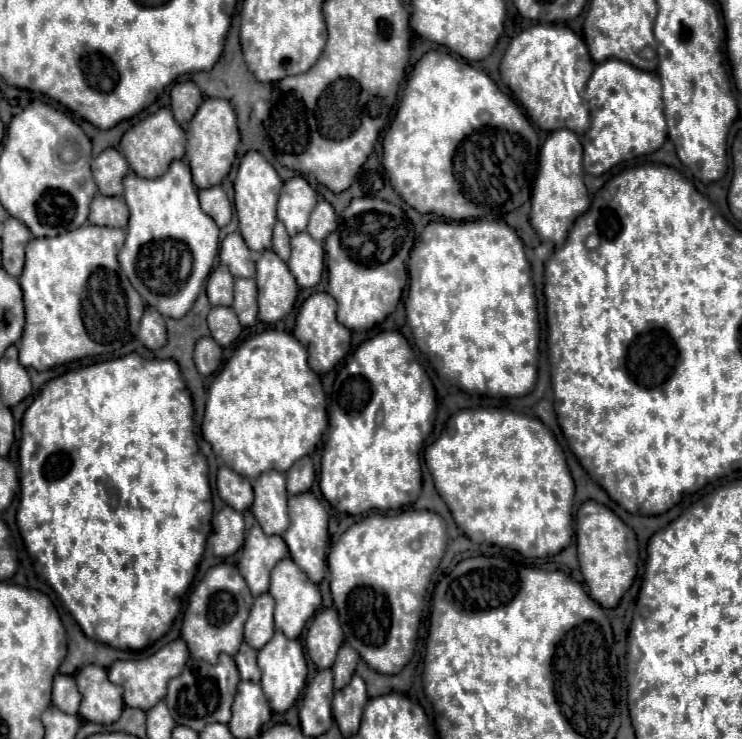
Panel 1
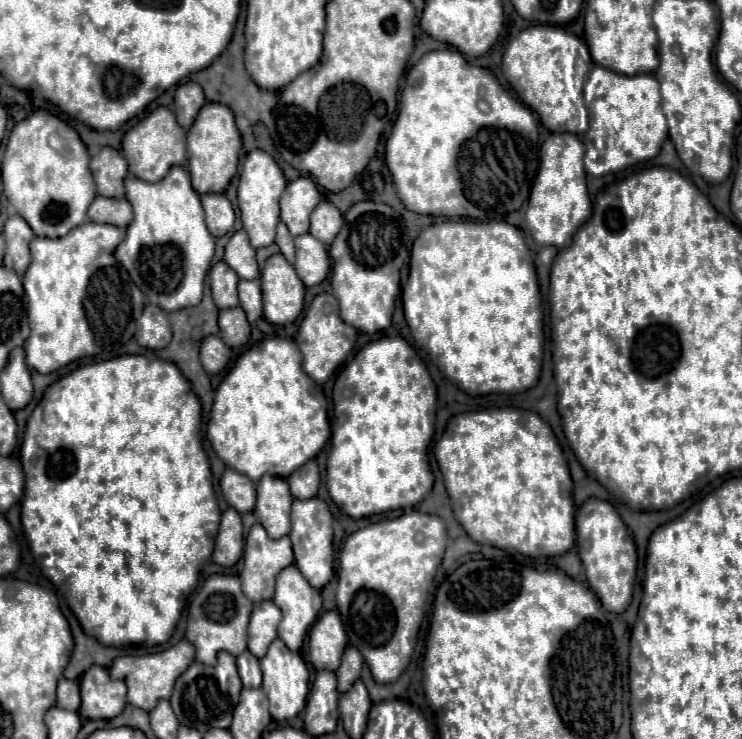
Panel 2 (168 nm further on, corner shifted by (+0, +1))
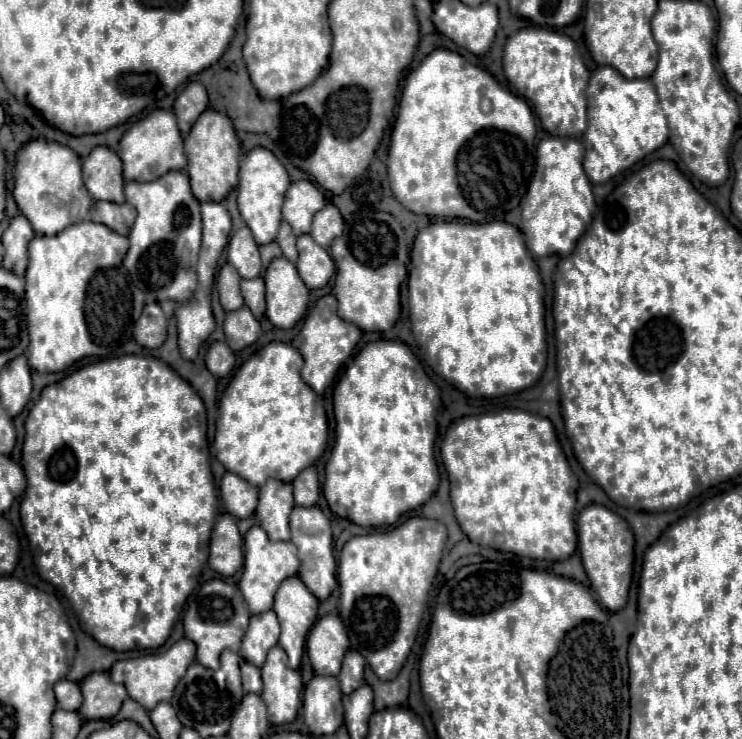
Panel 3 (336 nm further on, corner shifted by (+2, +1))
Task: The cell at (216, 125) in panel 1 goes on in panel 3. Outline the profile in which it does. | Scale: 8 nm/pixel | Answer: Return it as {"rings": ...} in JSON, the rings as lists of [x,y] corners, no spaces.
{"rings":[[[207,109],[195,121],[195,127],[185,139],[185,155],[187,155],[187,175],[191,179],[191,191],[199,201],[221,201],[227,193],[237,185],[239,173],[239,139],[235,135],[233,123],[225,113]]]}

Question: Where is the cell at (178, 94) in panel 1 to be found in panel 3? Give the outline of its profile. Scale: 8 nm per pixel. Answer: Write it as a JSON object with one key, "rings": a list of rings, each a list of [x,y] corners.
{"rings":[[[191,81],[187,87],[177,95],[173,103],[173,113],[177,115],[179,131],[185,137],[187,131],[191,131],[195,119],[207,109],[207,91],[201,83]]]}

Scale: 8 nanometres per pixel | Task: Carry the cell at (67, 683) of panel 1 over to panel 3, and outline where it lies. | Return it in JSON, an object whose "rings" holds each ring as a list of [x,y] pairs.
{"rings":[[[61,679],[55,683],[55,695],[57,695],[57,705],[63,707],[65,711],[77,711],[83,697],[79,691],[79,683]]]}

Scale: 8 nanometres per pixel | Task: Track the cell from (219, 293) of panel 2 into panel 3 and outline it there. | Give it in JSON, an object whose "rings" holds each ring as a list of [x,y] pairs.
{"rings":[[[225,263],[219,269],[217,291],[219,291],[219,301],[221,301],[225,311],[235,311],[235,309],[243,307],[243,297],[241,297],[241,291],[239,291],[239,281],[241,281],[239,273],[229,263]]]}

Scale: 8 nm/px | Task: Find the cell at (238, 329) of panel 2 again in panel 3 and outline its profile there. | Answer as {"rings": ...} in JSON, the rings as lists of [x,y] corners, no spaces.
{"rings":[[[241,307],[237,311],[229,311],[223,323],[223,331],[225,331],[225,341],[233,351],[241,351],[245,347],[249,347],[251,343],[257,341],[261,327],[259,321],[251,315],[251,311],[247,307]]]}

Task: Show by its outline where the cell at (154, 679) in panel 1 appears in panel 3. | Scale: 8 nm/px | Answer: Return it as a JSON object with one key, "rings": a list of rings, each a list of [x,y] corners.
{"rings":[[[179,639],[175,645],[171,645],[167,651],[163,651],[159,655],[145,655],[145,657],[137,657],[137,659],[117,661],[109,673],[115,683],[125,685],[131,699],[135,699],[147,711],[151,711],[157,703],[171,699],[175,683],[185,675],[189,663],[193,663],[193,661],[195,661],[195,643],[191,643],[189,639]]]}

